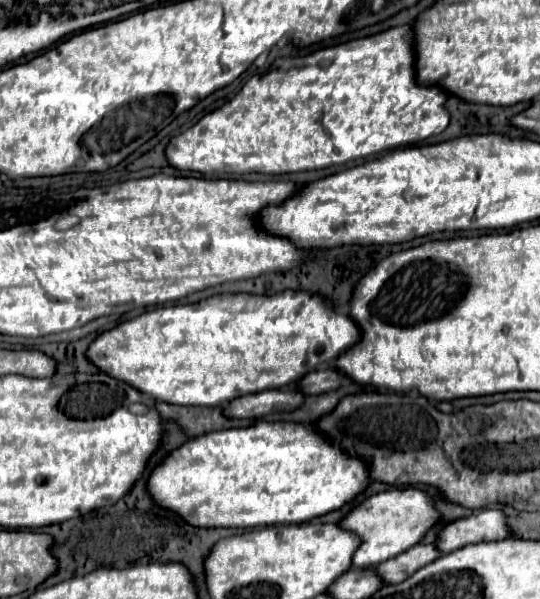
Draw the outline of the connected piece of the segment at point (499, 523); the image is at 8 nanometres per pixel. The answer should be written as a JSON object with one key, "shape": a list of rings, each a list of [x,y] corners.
{"shape":[[[480,509],[470,517],[456,519],[446,523],[438,537],[438,549],[442,553],[452,553],[462,549],[464,545],[482,543],[482,541],[498,541],[512,537],[512,529],[506,523],[506,515],[500,509]]]}

